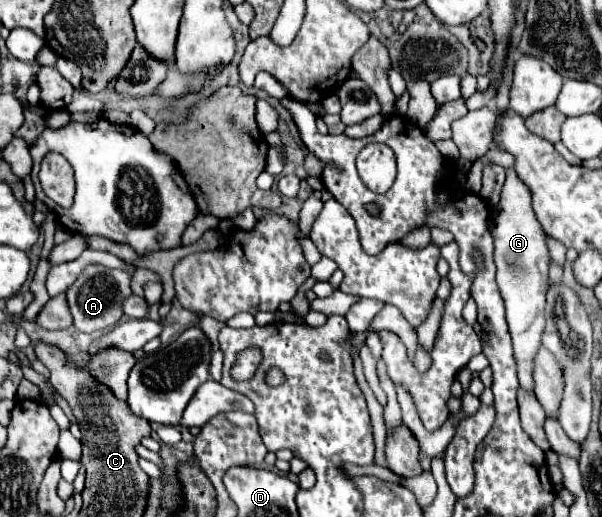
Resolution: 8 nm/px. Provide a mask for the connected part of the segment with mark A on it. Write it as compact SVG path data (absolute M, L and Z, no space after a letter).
M88 264L82 274L78 276L78 280L74 282L74 286L68 288L66 292L66 302L70 308L70 314L74 318L74 326L80 332L96 332L96 330L104 330L108 326L112 326L116 320L120 320L122 316L122 298L130 296L130 282L134 276L136 268L128 266L126 270L116 270L116 268L108 268L102 264Z

